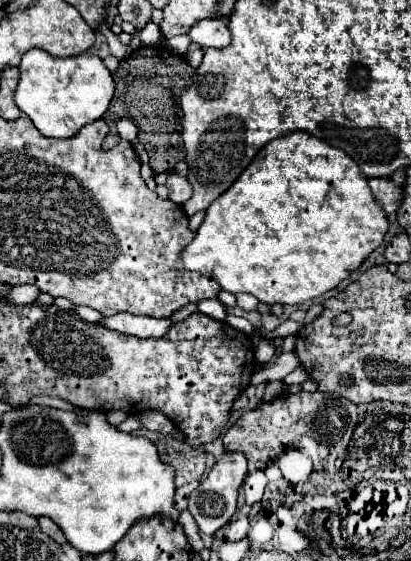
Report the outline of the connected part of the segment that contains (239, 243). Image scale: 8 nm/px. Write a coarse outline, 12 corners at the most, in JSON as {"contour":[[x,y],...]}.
{"contour":[[267,143],[181,253],[233,295],[297,305],[381,245],[357,163]]}

